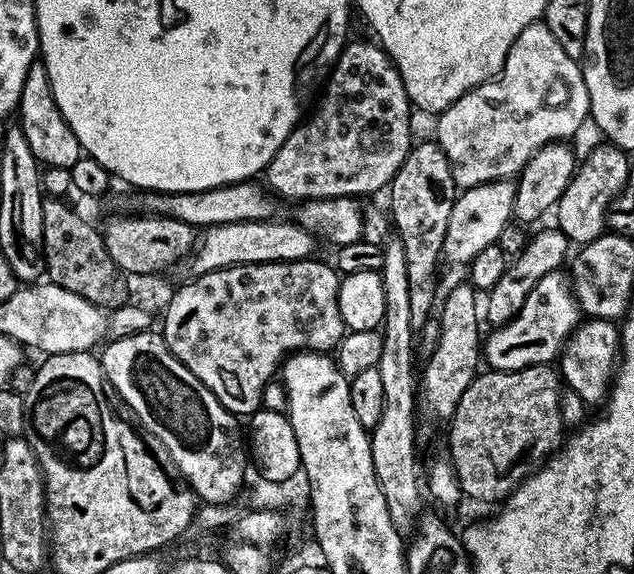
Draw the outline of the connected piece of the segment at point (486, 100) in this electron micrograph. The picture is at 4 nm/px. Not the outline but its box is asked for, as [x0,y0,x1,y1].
[434,20,589,190]

